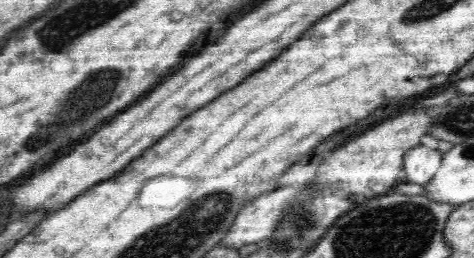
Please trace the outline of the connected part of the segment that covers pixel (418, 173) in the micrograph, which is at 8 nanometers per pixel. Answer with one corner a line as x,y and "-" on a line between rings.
422,144
408,150
403,158
403,179
424,187
424,184
434,179
442,164
442,157
443,153
439,149
431,149

